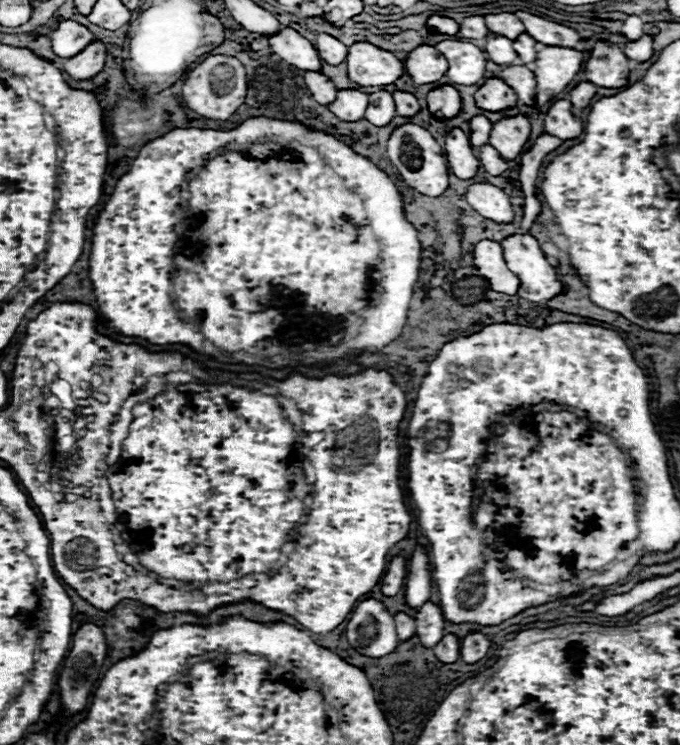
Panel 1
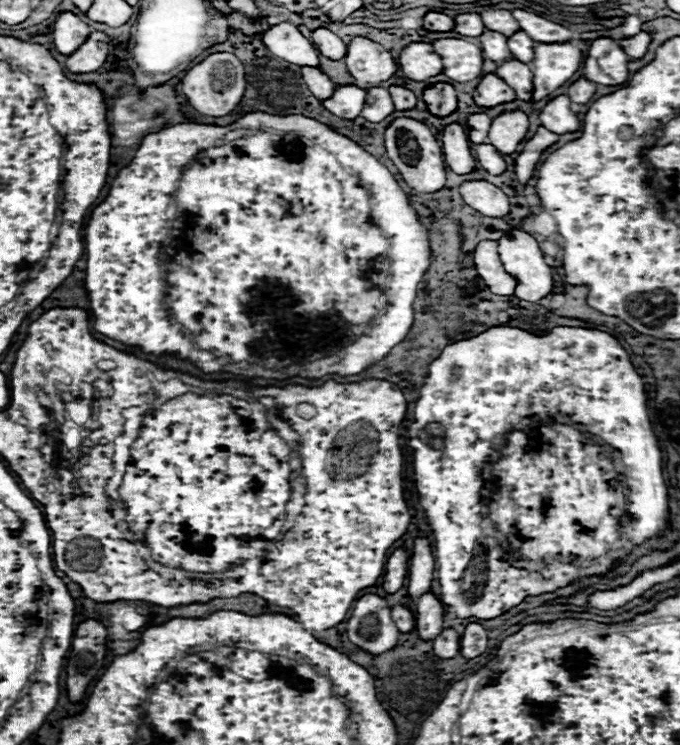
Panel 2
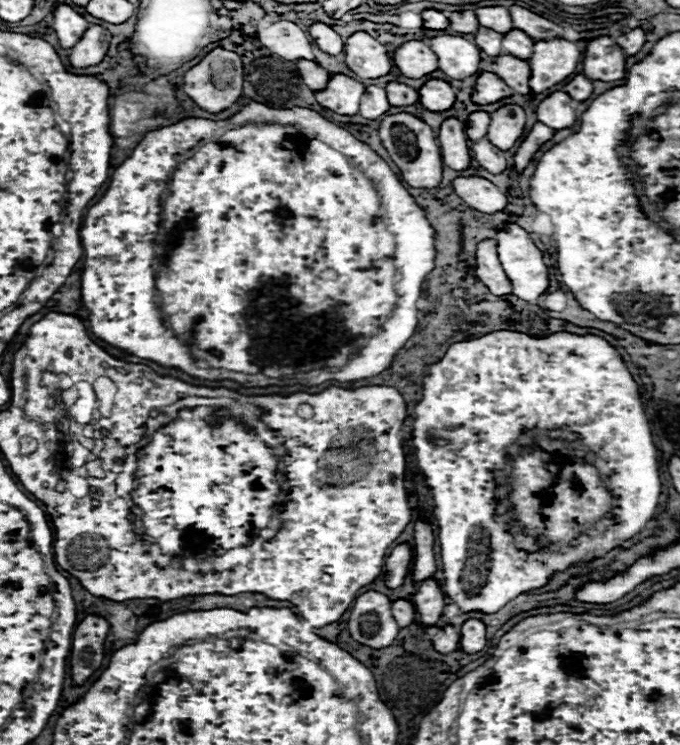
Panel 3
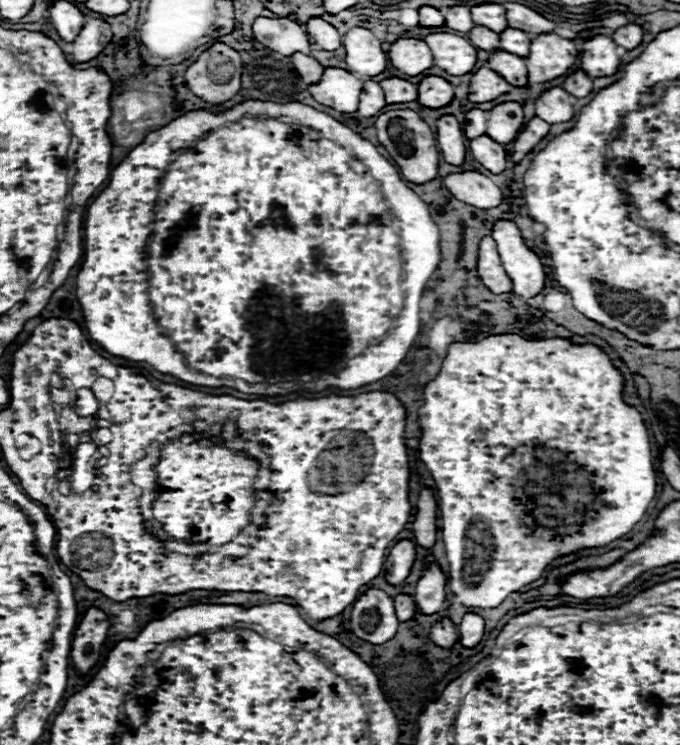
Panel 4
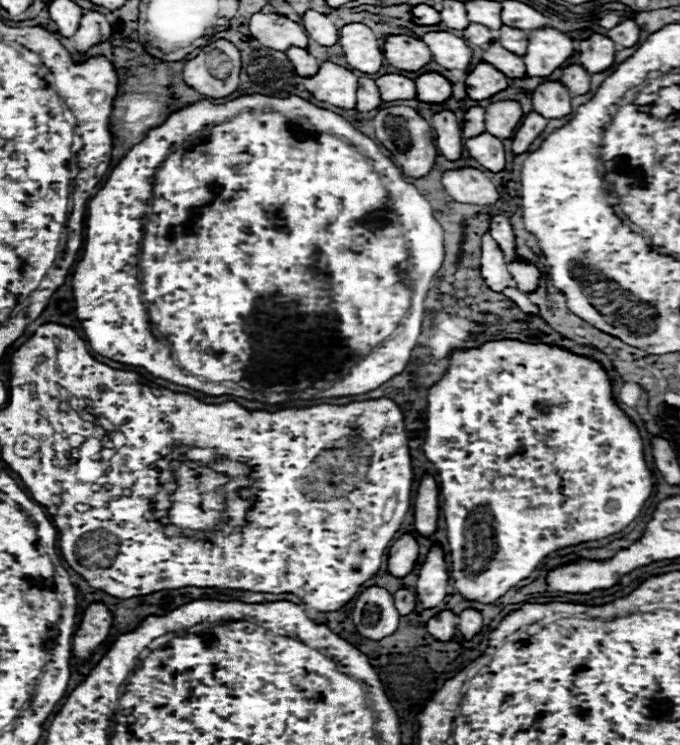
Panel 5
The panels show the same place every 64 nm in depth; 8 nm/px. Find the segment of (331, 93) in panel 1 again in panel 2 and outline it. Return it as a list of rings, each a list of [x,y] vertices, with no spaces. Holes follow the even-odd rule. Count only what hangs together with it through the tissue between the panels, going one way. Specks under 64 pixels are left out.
[[[302,68],[302,78],[318,100],[326,100],[334,94],[332,80],[320,68]]]

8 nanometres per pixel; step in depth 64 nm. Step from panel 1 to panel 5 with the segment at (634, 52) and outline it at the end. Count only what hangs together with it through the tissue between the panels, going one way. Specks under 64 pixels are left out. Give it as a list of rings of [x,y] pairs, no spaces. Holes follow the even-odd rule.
[[[624,20],[622,24],[618,24],[616,28],[608,30],[606,34],[610,40],[614,40],[616,44],[624,46],[624,48],[630,48],[634,44],[638,44],[638,38],[640,38],[640,26],[634,22],[634,20]]]

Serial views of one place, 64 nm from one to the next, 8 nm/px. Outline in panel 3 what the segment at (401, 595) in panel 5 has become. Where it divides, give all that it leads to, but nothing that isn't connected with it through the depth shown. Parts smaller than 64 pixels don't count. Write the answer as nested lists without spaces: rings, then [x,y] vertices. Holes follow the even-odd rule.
[[[396,600],[392,602],[392,616],[400,628],[406,628],[414,622],[416,608],[408,600]]]

